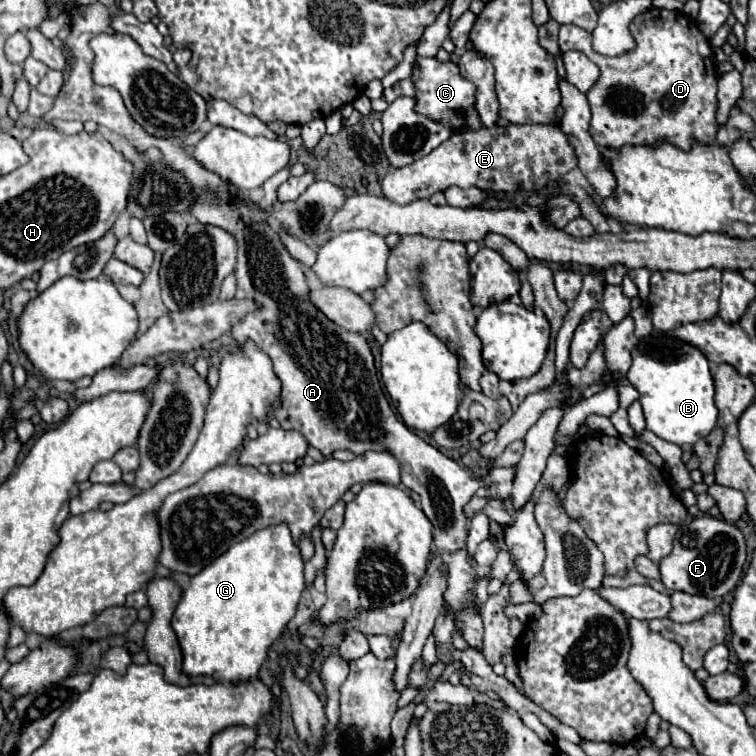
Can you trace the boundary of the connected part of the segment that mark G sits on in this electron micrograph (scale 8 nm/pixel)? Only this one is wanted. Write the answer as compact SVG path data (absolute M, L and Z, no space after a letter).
M281 522L271 528L261 528L259 532L247 536L247 540L233 544L223 556L215 558L207 568L203 568L203 572L195 574L171 618L171 628L175 630L183 652L185 674L203 674L227 682L243 682L255 678L269 646L283 634L287 622L295 616L301 592L305 590L303 566L305 562L301 550L295 544L287 524Z

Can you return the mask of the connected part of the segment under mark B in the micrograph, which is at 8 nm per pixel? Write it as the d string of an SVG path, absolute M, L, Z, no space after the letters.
M645 336L631 354L633 364L627 372L627 380L641 394L639 402L643 406L647 430L667 442L687 448L717 426L713 376L707 358L695 346L679 342L671 336Z

